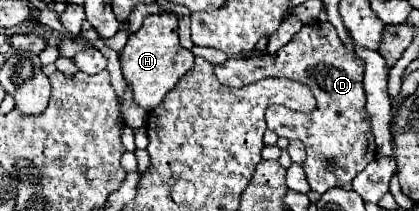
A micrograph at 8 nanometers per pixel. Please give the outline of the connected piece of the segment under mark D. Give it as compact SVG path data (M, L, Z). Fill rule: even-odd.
M329 21L321 23L311 23L311 25L303 25L301 31L285 45L281 47L277 53L273 55L261 55L261 57L249 57L249 59L227 59L223 65L215 67L215 75L219 79L219 83L229 85L229 87L243 87L249 83L255 83L259 79L267 79L267 77L287 77L287 79L295 79L303 85L307 85L311 89L311 93L317 99L317 109L309 115L293 111L293 109L285 109L283 105L273 105L265 111L265 121L267 127L271 131L275 131L279 137L287 137L287 139L299 139L305 145L307 151L307 159L303 163L309 187L317 193L325 193L333 187L343 187L343 189L351 189L351 181L357 173L361 173L373 159L375 159L375 141L373 141L373 131L369 127L367 115L365 115L365 89L363 89L363 59L359 59L357 55L351 55L339 35L335 35L335 27L331 27ZM331 159L335 161L335 169L329 171L325 169L325 161Z

